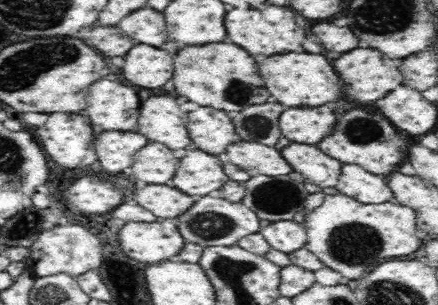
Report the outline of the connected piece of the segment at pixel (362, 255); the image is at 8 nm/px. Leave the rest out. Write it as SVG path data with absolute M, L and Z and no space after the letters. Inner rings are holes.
M344 193L325 194L320 206L306 213L301 225L306 230L306 245L325 267L341 273L347 279L359 279L387 257L403 257L421 247L417 237L415 211L399 203L363 205Z

